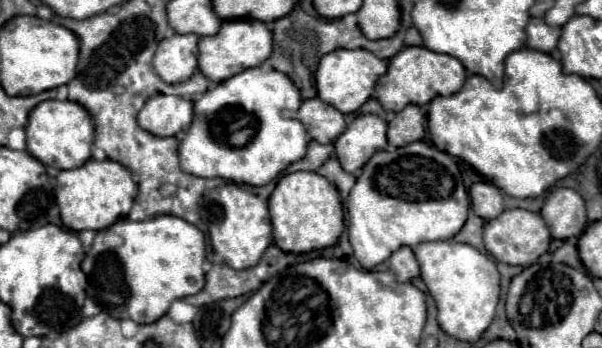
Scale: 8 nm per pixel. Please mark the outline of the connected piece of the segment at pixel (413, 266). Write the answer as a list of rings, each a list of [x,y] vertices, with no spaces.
[[[402,247],[402,249],[398,249],[390,257],[388,269],[396,275],[398,281],[410,281],[410,279],[414,279],[414,277],[420,275],[418,261],[416,261],[416,257],[414,257],[414,253],[412,253],[410,247]]]

